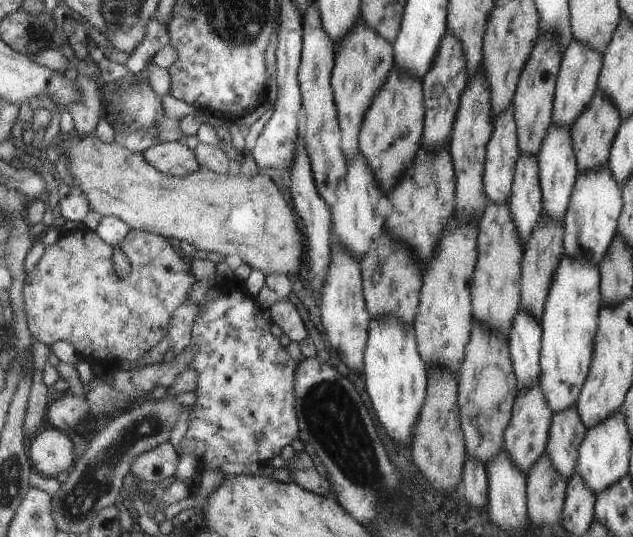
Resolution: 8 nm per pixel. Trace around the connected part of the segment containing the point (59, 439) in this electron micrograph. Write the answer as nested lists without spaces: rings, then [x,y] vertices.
[[[55,427],[35,436],[29,452],[34,469],[49,478],[59,477],[73,465],[73,443],[64,431]]]

